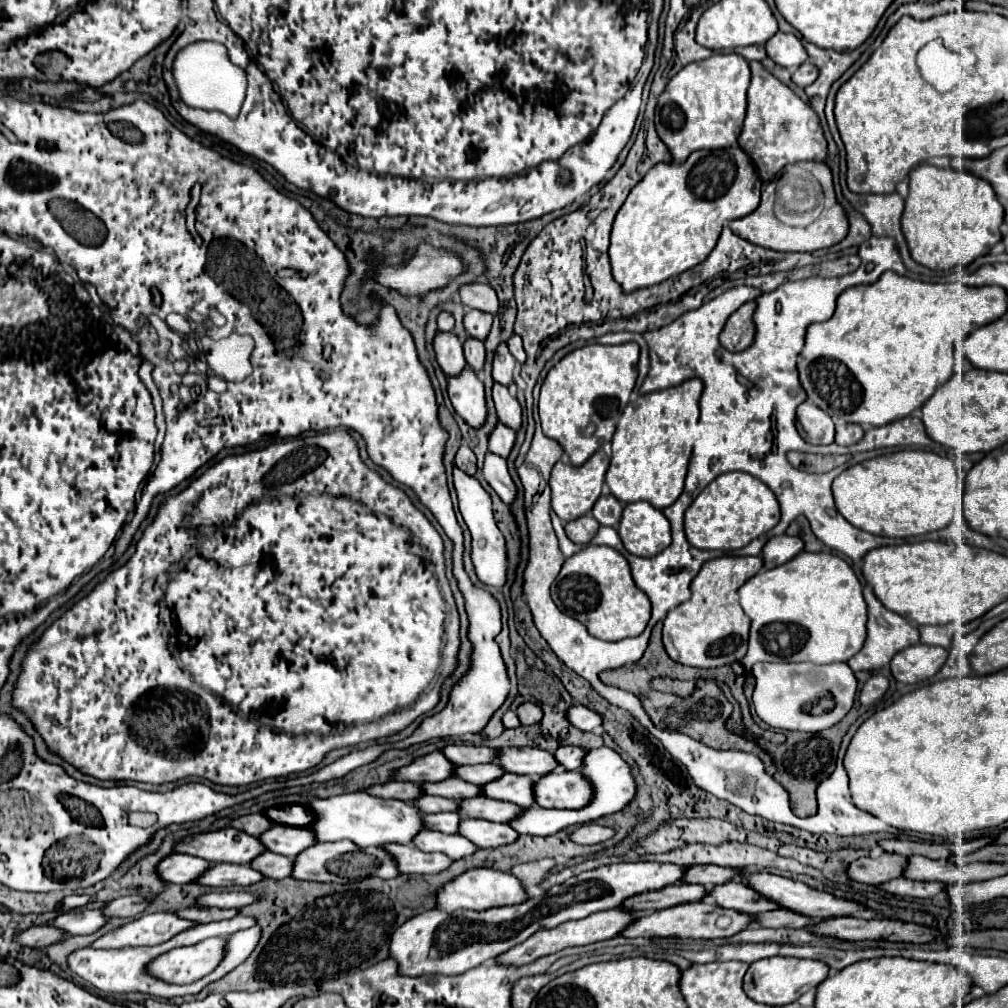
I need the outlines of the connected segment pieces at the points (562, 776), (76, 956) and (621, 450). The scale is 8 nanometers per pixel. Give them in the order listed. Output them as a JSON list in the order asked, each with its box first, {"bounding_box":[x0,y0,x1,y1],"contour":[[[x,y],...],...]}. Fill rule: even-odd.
[{"bounding_box":[533,770,591,810],"contour":[[[553,770],[533,782],[533,798],[541,808],[577,810],[589,802],[591,788],[577,772]]]},{"bounding_box":[67,948,233,998],"contour":[[[81,948],[75,950],[67,956],[67,964],[69,970],[75,972],[77,976],[81,976],[85,982],[93,984],[95,988],[103,990],[103,992],[115,992],[115,994],[127,994],[127,992],[143,992],[155,998],[173,998],[173,996],[185,996],[185,994],[197,994],[199,990],[203,990],[209,982],[215,982],[215,978],[225,976],[225,972],[233,970],[233,966],[217,966],[209,976],[205,976],[203,980],[197,980],[193,984],[165,984],[165,982],[157,982],[157,978],[145,978],[145,974],[141,974],[141,962],[137,962],[137,948],[119,948],[119,950],[93,950],[93,948]]]},{"bounding_box":[605,378,703,510],"contour":[[[691,378],[681,386],[651,392],[627,404],[611,440],[613,454],[605,474],[605,484],[621,504],[649,502],[657,510],[663,510],[679,498],[693,448],[689,428],[697,424],[699,418],[697,402],[701,398],[701,390],[703,386],[699,378]]]}]

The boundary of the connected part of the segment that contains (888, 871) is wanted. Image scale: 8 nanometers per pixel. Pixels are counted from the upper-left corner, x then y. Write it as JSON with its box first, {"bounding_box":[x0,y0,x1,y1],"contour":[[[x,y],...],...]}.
{"bounding_box":[847,854,905,884],"contour":[[[881,854],[879,858],[859,858],[847,866],[849,880],[861,884],[883,884],[887,880],[899,878],[905,870],[905,856]]]}

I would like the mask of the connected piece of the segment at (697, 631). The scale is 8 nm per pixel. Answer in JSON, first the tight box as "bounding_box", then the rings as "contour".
{"bounding_box":[663,556,759,668],"contour":[[[721,556],[709,560],[691,582],[691,598],[665,616],[663,646],[669,658],[695,668],[715,668],[739,662],[747,650],[749,618],[741,612],[737,590],[759,570],[759,556]]]}

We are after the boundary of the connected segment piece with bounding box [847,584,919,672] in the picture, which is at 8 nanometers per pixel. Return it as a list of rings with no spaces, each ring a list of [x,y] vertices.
[[[869,584],[863,586],[863,598],[865,598],[865,602],[867,602],[867,616],[869,616],[869,618],[867,618],[867,638],[865,638],[865,644],[863,644],[861,652],[857,652],[857,654],[847,662],[853,672],[857,672],[857,670],[879,670],[879,668],[885,668],[885,666],[889,666],[891,658],[893,658],[899,650],[903,650],[903,648],[913,646],[913,644],[919,642],[919,638],[917,638],[917,626],[909,624],[903,616],[887,610],[887,608],[875,598],[875,594],[873,594],[873,590],[871,590]]]

